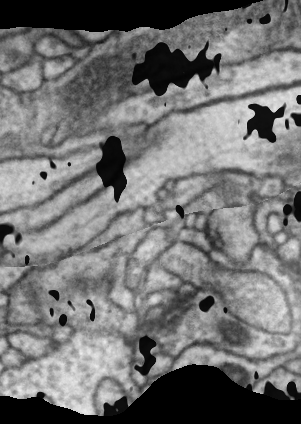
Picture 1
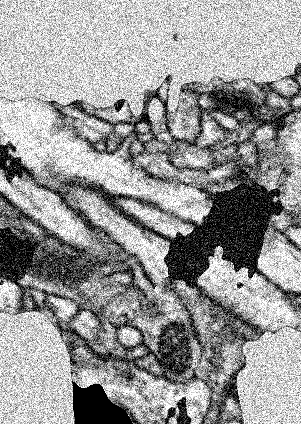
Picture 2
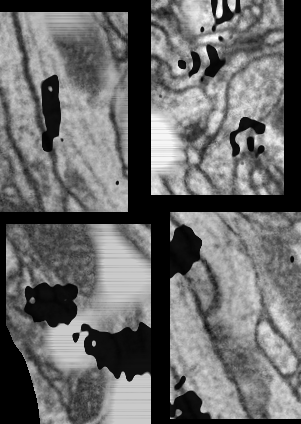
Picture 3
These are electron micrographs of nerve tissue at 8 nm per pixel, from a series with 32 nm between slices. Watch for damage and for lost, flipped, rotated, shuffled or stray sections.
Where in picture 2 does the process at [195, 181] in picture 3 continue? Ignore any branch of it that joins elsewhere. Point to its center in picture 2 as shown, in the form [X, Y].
[187, 155]

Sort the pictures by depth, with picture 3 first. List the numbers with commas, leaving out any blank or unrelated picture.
3, 1, 2

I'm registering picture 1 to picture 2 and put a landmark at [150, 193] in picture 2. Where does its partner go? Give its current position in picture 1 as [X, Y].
[104, 203]

